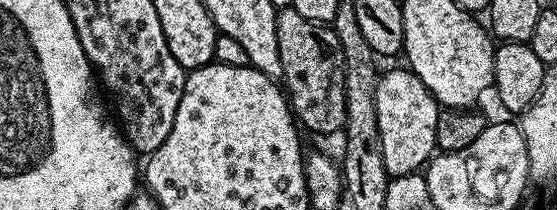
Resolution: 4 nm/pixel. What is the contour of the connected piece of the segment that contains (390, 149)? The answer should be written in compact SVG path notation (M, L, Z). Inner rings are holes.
M410 67L385 71L376 82L376 118L380 128L381 153L391 178L418 173L436 151L435 135L441 106Z

